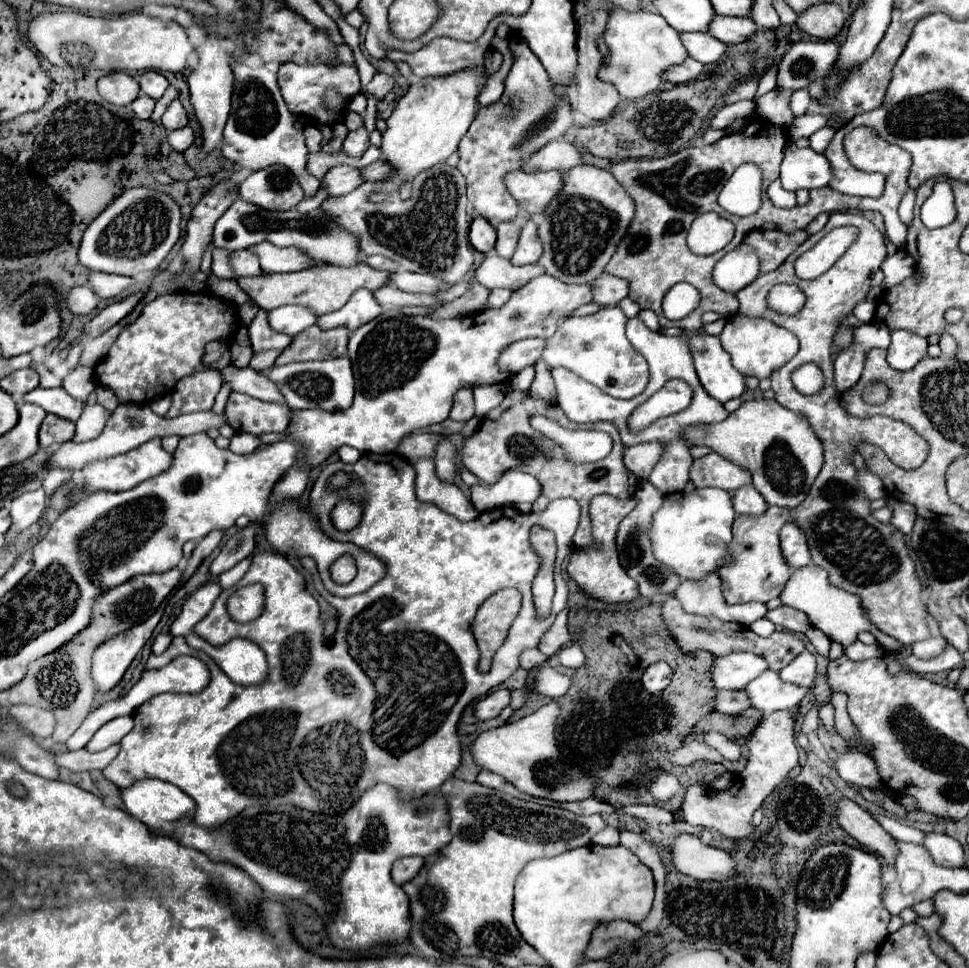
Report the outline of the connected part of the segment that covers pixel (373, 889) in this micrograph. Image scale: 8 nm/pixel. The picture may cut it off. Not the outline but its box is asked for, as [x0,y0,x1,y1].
[119,779,451,949]

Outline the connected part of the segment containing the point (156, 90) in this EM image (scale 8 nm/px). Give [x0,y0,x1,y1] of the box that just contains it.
[139,71,169,99]

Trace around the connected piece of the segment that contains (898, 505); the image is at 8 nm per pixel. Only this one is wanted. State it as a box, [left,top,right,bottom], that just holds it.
[887,499,915,535]

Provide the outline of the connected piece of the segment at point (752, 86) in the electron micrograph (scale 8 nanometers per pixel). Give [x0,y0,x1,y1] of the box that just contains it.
[725,75,759,105]

